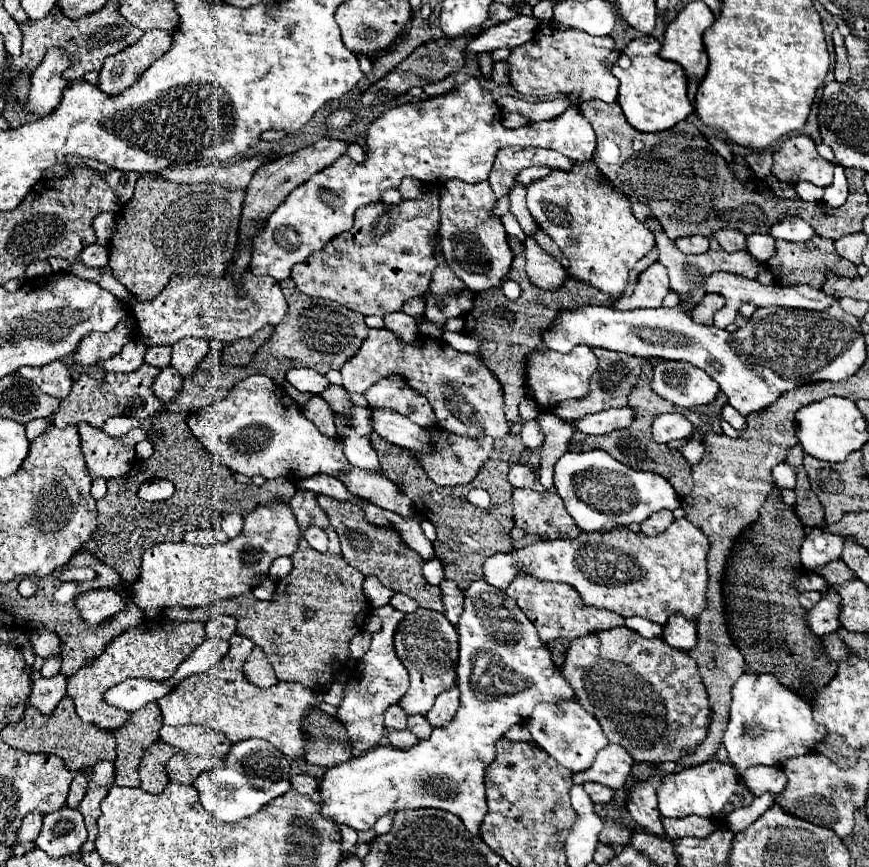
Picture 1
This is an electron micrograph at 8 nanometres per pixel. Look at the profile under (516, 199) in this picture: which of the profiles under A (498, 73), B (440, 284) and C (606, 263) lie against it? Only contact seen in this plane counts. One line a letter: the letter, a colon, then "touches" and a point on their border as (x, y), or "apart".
A: apart
B: apart
C: touches (529, 209)

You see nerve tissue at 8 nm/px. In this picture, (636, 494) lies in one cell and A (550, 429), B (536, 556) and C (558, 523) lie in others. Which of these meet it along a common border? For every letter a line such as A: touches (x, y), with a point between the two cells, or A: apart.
A: touches (553, 467)
B: touches (605, 531)
C: touches (568, 512)

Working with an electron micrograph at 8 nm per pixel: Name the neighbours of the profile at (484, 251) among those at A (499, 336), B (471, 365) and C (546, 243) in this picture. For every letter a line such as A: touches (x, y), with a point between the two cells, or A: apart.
A: touches (487, 289)
B: apart
C: apart

